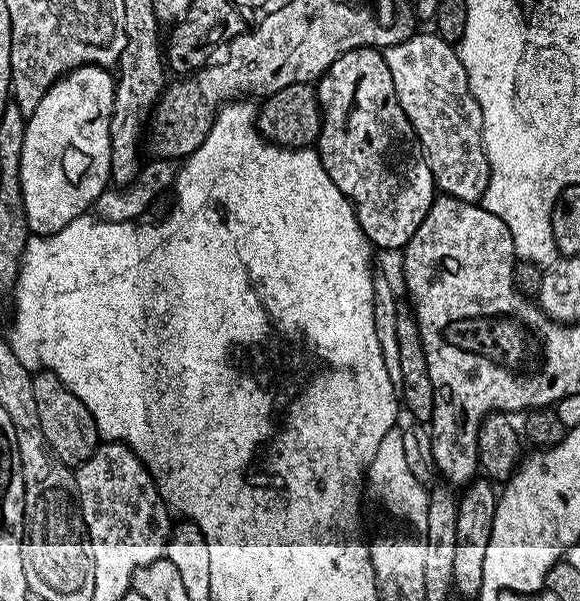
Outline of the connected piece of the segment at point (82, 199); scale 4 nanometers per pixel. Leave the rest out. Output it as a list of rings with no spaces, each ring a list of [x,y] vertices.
[[[86,65],[67,72],[51,85],[48,93],[25,120],[21,184],[23,209],[27,209],[27,225],[34,235],[54,235],[71,221],[86,214],[97,198],[110,186],[111,133],[109,122],[115,79],[106,68]]]

